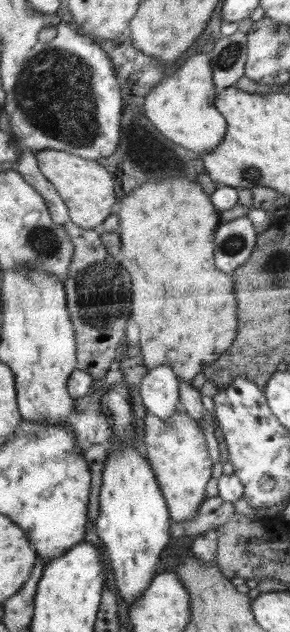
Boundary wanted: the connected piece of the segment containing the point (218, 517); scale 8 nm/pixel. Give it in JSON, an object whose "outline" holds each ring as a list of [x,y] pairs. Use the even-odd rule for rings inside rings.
{"outline":[[[208,497],[199,506],[197,516],[174,522],[170,520],[170,537],[199,536],[224,525],[229,517],[235,513],[233,504],[221,497]]]}

